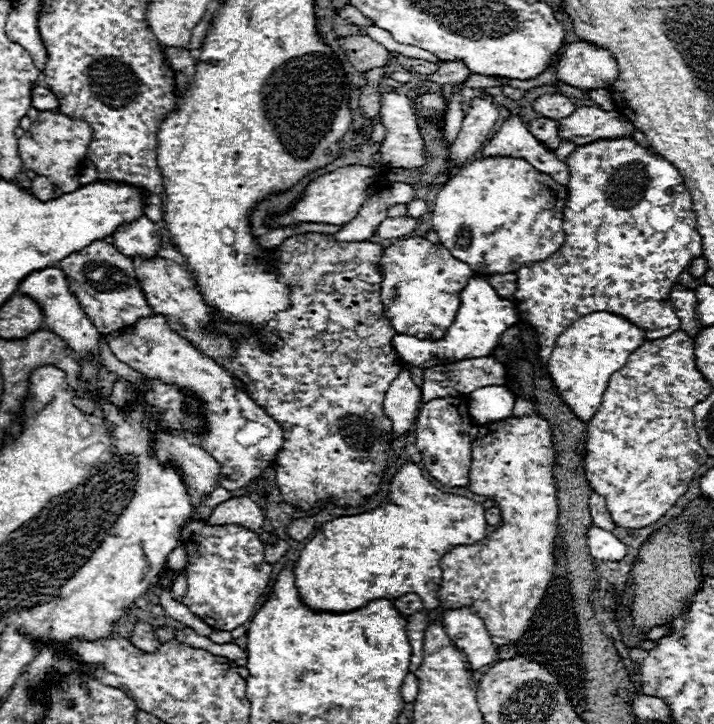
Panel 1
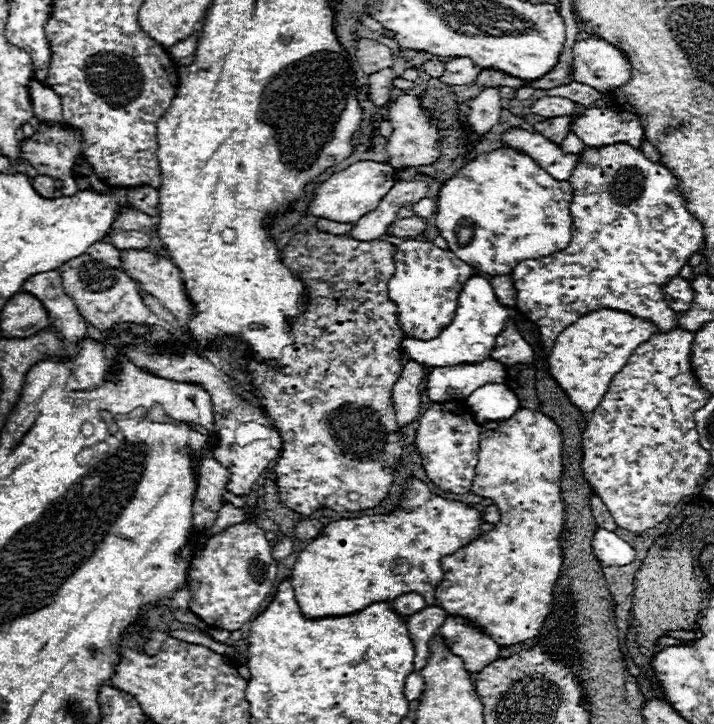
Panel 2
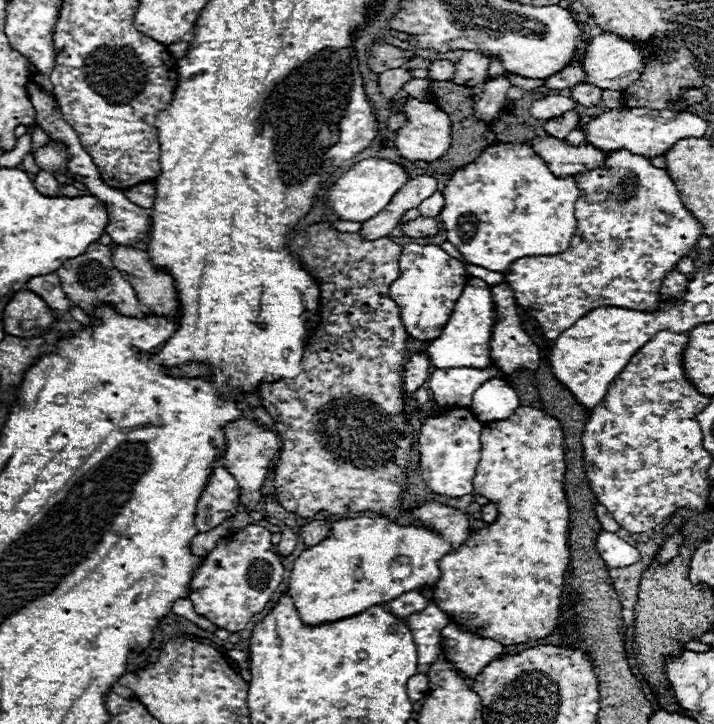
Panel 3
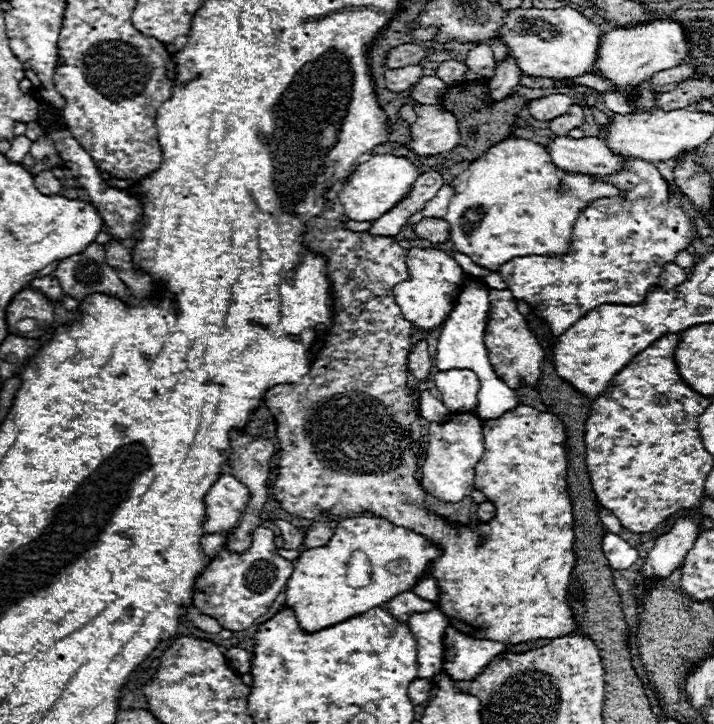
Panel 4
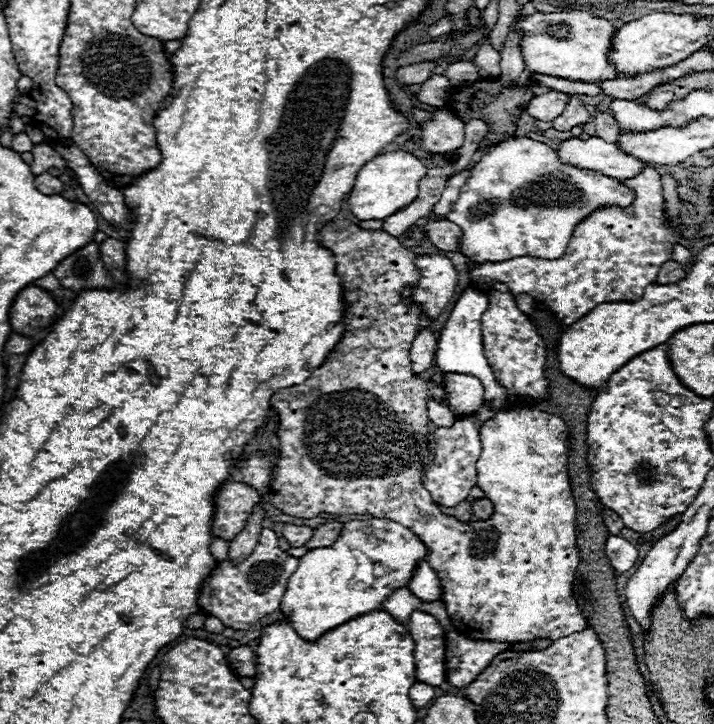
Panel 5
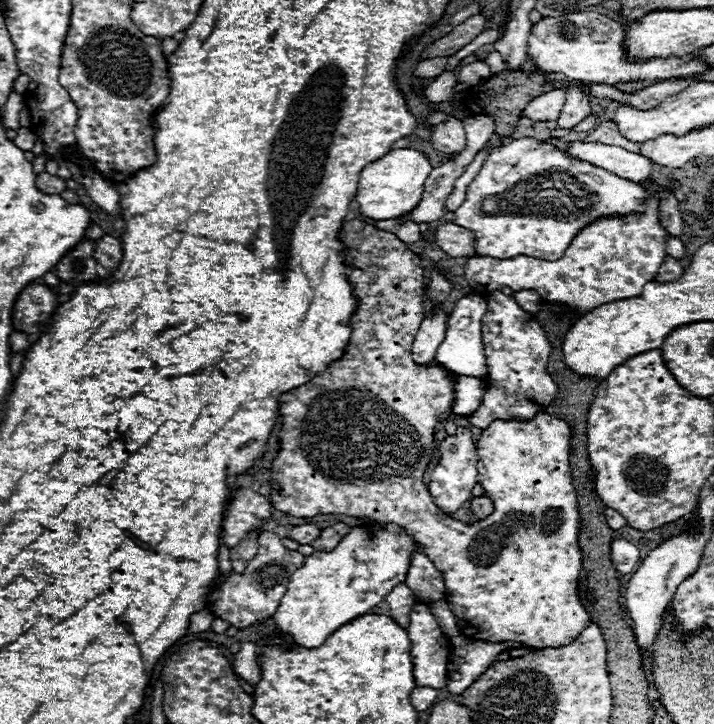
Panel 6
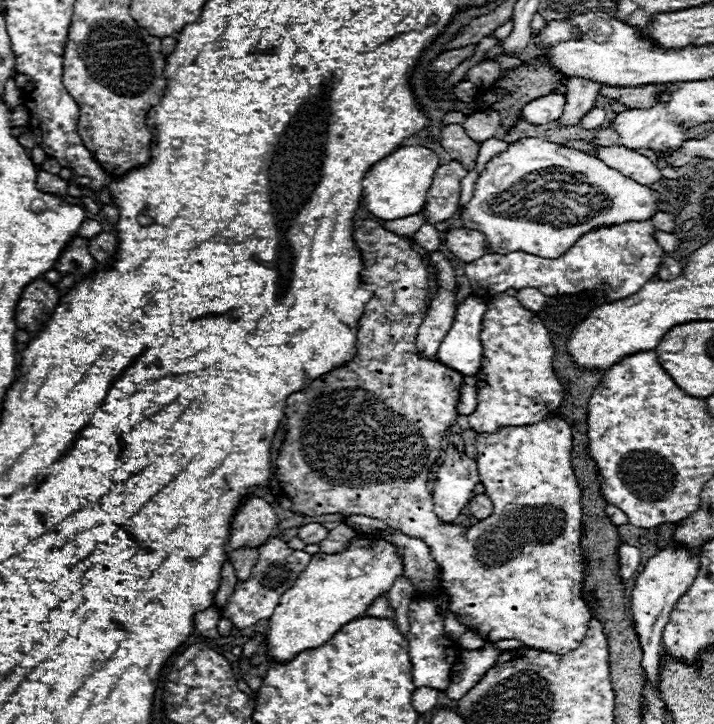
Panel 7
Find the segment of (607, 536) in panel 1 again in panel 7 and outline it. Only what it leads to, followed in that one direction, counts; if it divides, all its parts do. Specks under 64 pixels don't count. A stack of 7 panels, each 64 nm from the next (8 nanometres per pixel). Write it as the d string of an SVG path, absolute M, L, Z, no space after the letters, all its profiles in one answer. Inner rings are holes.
M620 544L618 556L620 556L620 576L624 580L632 578L638 572L638 566L642 562L640 550L634 548L634 546L630 546L630 544Z

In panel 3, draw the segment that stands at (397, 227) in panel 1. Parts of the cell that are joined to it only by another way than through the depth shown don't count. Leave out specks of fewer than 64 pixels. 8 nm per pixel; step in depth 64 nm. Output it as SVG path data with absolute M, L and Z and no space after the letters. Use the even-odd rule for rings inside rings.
M420 216L420 218L412 220L412 222L404 222L402 230L410 238L428 238L428 236L436 236L440 232L440 222L436 222L434 218Z

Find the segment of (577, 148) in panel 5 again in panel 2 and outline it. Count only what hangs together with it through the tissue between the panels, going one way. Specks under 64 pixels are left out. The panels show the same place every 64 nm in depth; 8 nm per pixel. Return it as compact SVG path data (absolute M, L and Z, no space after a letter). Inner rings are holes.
M526 130L506 132L504 142L510 148L520 148L524 152L530 152L530 156L536 160L536 164L542 164L542 168L548 174L556 176L556 180L568 180L580 158L578 154L564 154L560 144L554 144L548 138L526 132Z

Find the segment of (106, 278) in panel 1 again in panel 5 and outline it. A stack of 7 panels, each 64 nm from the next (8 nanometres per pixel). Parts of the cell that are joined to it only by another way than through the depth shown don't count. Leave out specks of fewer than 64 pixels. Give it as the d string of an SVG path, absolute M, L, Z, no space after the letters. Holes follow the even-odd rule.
M90 242L84 248L76 250L74 254L66 256L52 270L52 274L60 280L64 288L70 288L74 292L94 288L114 288L114 280L110 278L100 260L96 242Z

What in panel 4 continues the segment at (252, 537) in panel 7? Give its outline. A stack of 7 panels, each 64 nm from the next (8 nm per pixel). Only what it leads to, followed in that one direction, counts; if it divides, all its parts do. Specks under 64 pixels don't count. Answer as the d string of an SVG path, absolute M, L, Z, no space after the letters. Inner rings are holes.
M224 474L212 486L212 490L208 490L204 502L208 504L204 530L208 534L230 534L244 516L244 510L250 502L250 490L234 476Z

